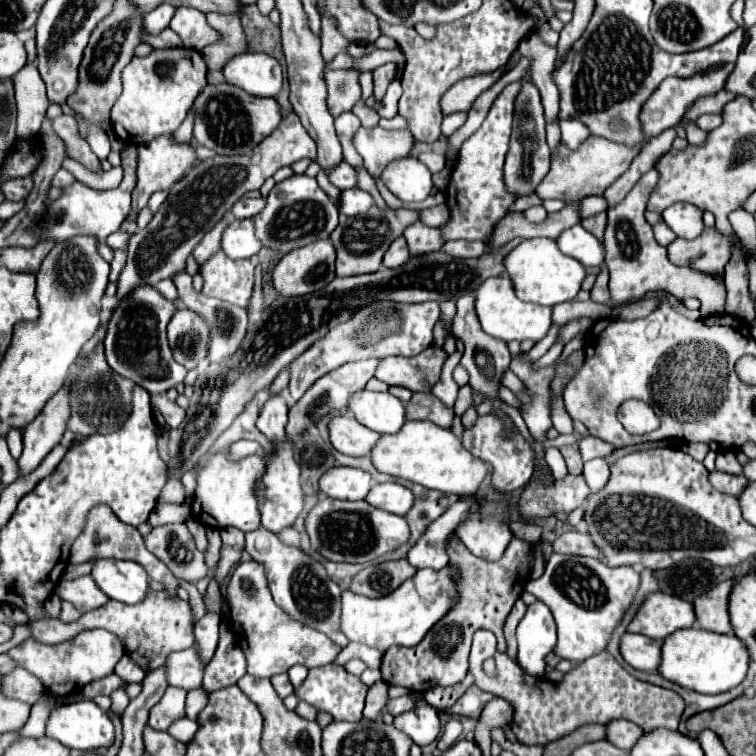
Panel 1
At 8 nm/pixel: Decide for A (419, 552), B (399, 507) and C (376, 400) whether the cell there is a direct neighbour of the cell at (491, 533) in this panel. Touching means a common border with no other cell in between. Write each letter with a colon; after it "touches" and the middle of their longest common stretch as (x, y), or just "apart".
A: touches (461, 522)
B: apart
C: apart

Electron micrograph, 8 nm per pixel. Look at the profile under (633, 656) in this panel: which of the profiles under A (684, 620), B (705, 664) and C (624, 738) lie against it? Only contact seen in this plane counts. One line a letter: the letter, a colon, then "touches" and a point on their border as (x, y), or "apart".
A: touches (644, 635)
B: touches (660, 655)
C: apart

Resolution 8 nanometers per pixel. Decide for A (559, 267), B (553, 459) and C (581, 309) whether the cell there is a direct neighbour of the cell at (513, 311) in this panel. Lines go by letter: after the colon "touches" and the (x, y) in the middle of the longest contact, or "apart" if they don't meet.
A: touches (519, 297)
B: apart
C: touches (551, 315)

